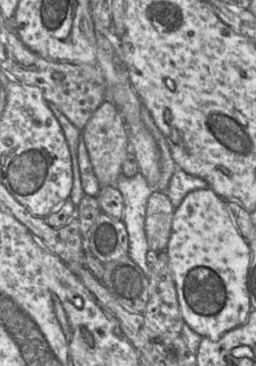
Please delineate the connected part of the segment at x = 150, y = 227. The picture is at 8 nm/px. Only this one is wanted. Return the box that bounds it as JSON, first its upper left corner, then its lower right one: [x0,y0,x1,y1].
[145,189,175,250]

